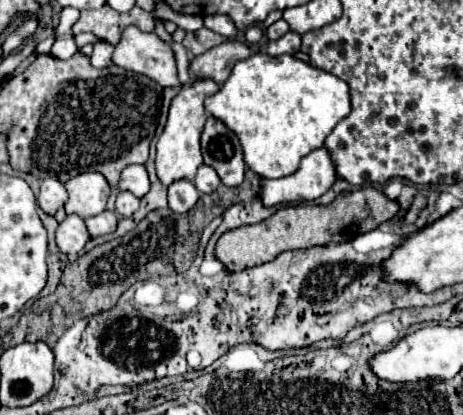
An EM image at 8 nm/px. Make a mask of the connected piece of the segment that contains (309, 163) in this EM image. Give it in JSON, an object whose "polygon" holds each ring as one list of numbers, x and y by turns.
{"polygon":[[315,149,307,157,303,157,301,167,287,177,267,179,261,197,265,207,287,205,287,203,303,203,321,197,331,185,339,179,335,173,335,163,331,161,331,153,327,149]]}

